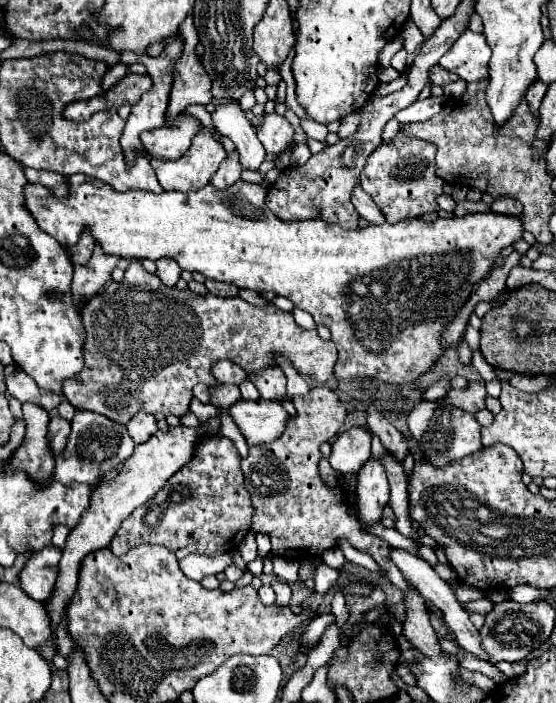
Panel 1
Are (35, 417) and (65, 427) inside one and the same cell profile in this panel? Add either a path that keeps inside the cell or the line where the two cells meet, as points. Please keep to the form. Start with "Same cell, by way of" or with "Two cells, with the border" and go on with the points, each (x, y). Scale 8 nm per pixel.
Two cells, with the border (51, 415), (50, 422), (48, 425), (47, 438), (50, 442), (50, 447), (53, 453)

